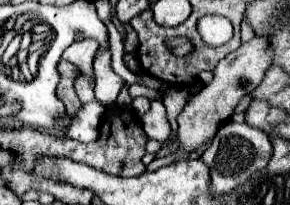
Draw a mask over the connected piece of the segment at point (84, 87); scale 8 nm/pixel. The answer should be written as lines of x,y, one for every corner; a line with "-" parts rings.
80,75
80,81
76,81
76,93
78,93
82,105
88,103
88,101
96,101
96,97
94,97
94,81

